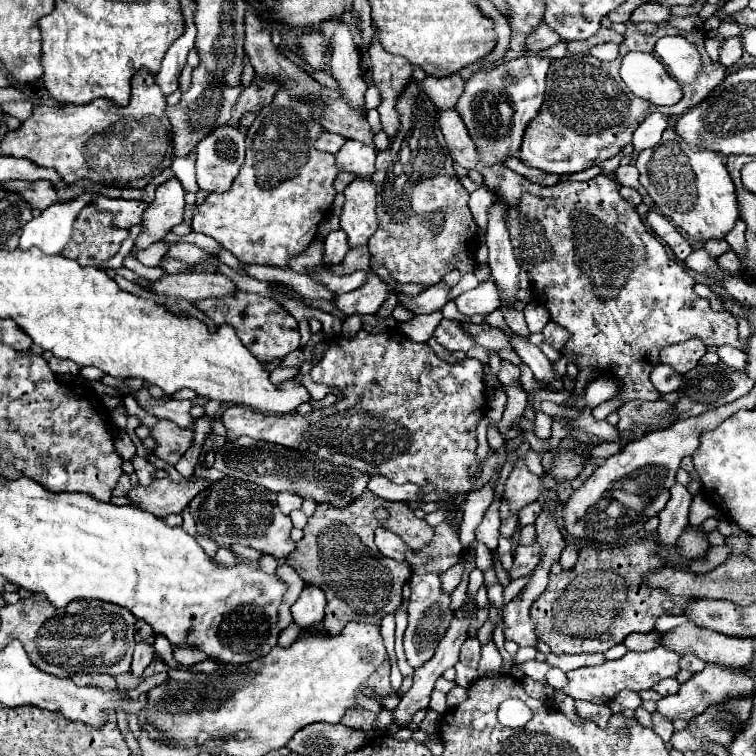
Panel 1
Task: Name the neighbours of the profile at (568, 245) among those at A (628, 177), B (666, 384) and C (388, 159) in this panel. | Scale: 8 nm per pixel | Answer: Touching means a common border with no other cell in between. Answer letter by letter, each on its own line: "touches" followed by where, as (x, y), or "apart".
A: touches (616, 179)
B: touches (652, 382)
C: touches (443, 137)

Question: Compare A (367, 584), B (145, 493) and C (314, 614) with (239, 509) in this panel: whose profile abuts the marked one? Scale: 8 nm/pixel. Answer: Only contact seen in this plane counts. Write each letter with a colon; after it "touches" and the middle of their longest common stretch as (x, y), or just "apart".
A: touches (291, 551)
B: touches (197, 493)
C: apart

